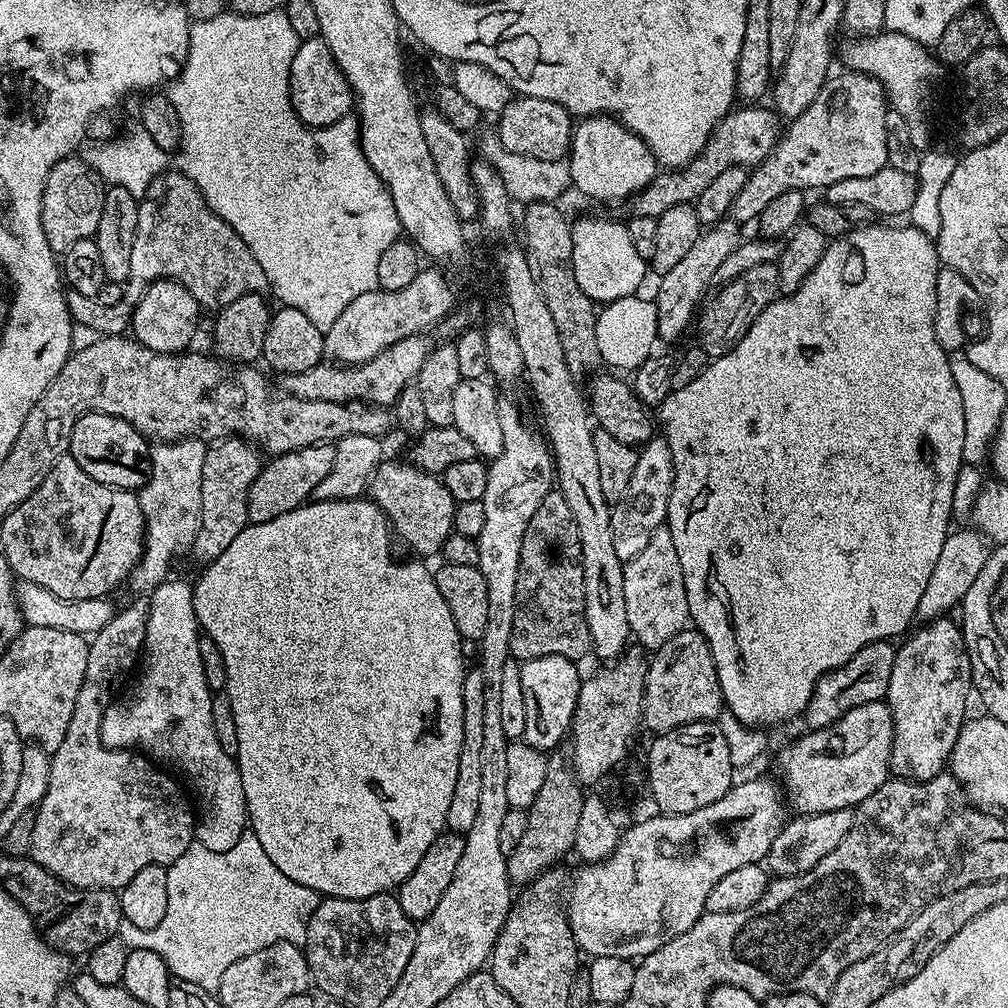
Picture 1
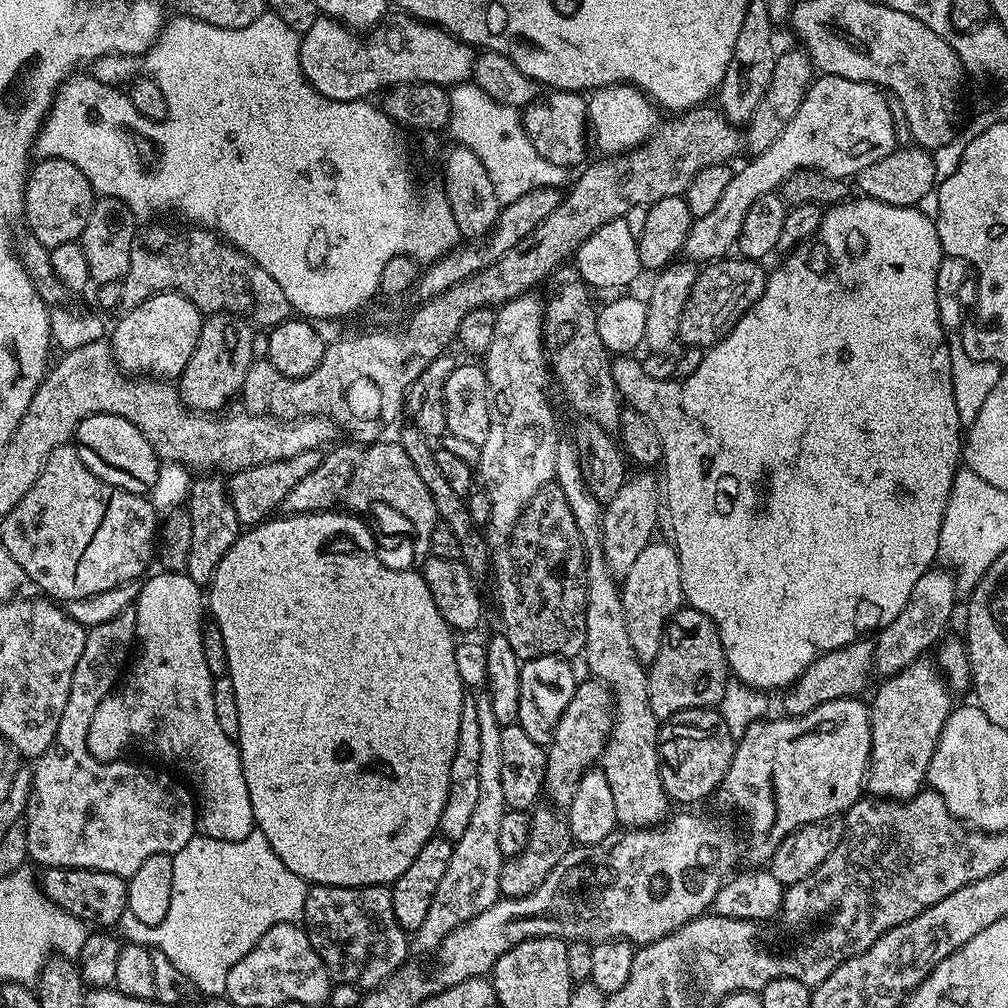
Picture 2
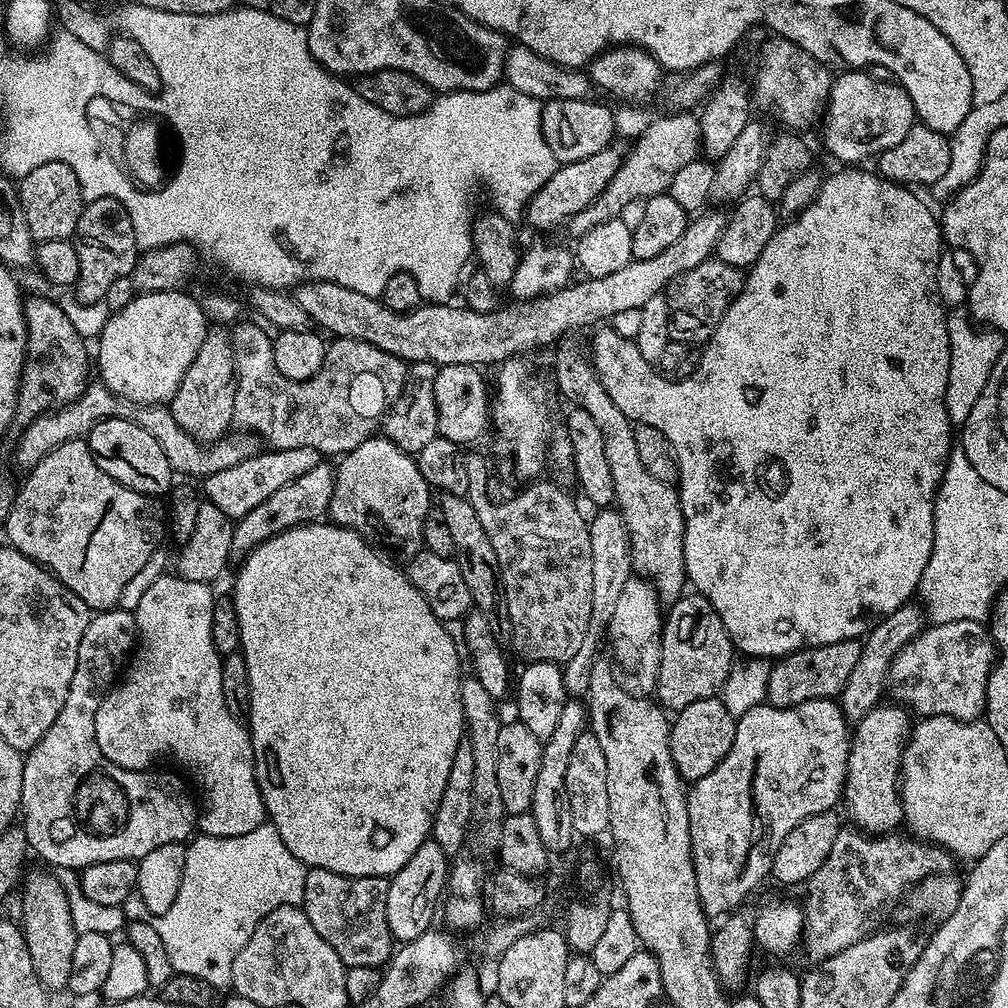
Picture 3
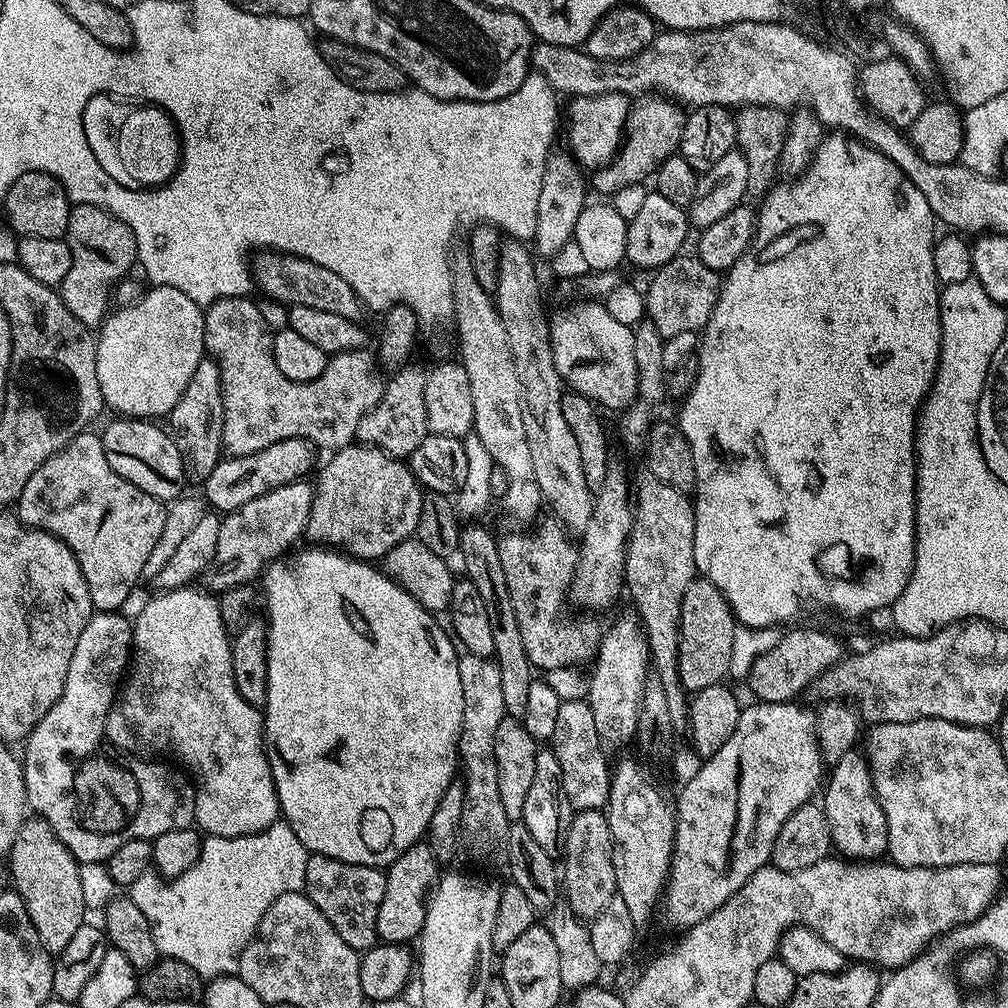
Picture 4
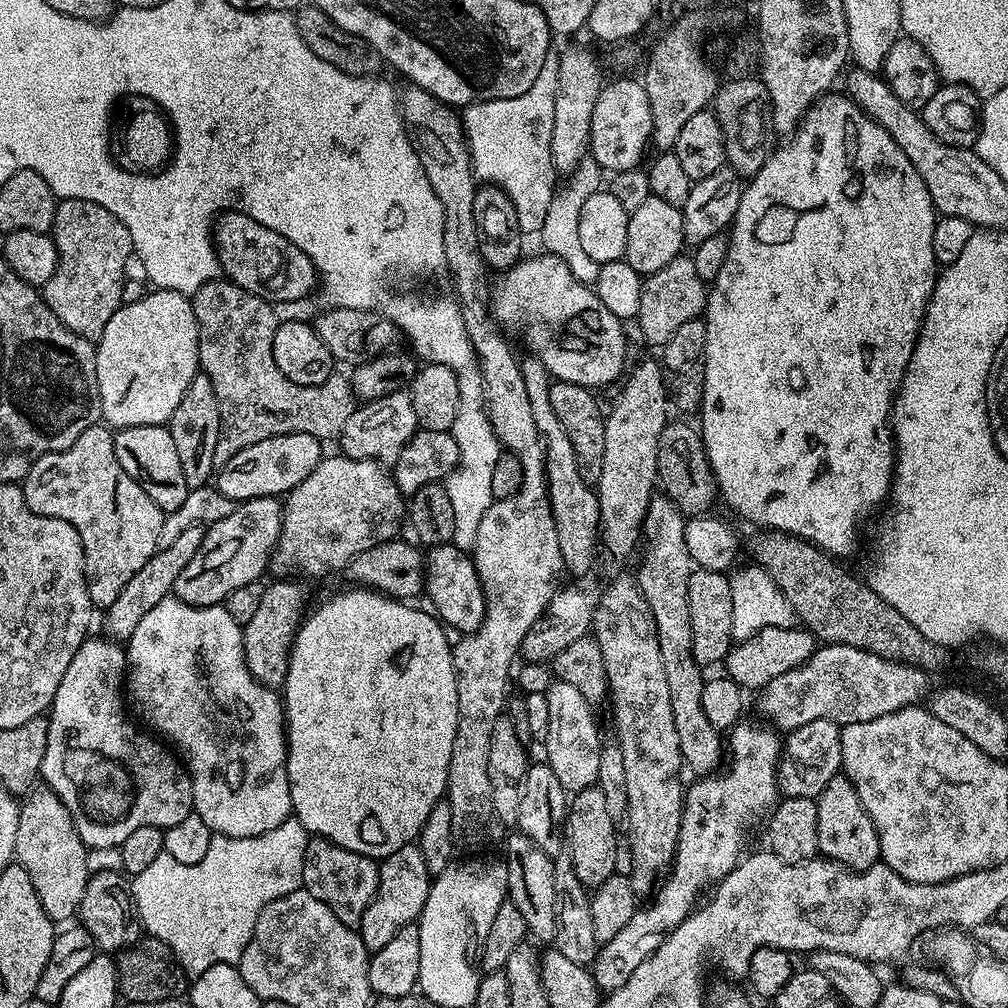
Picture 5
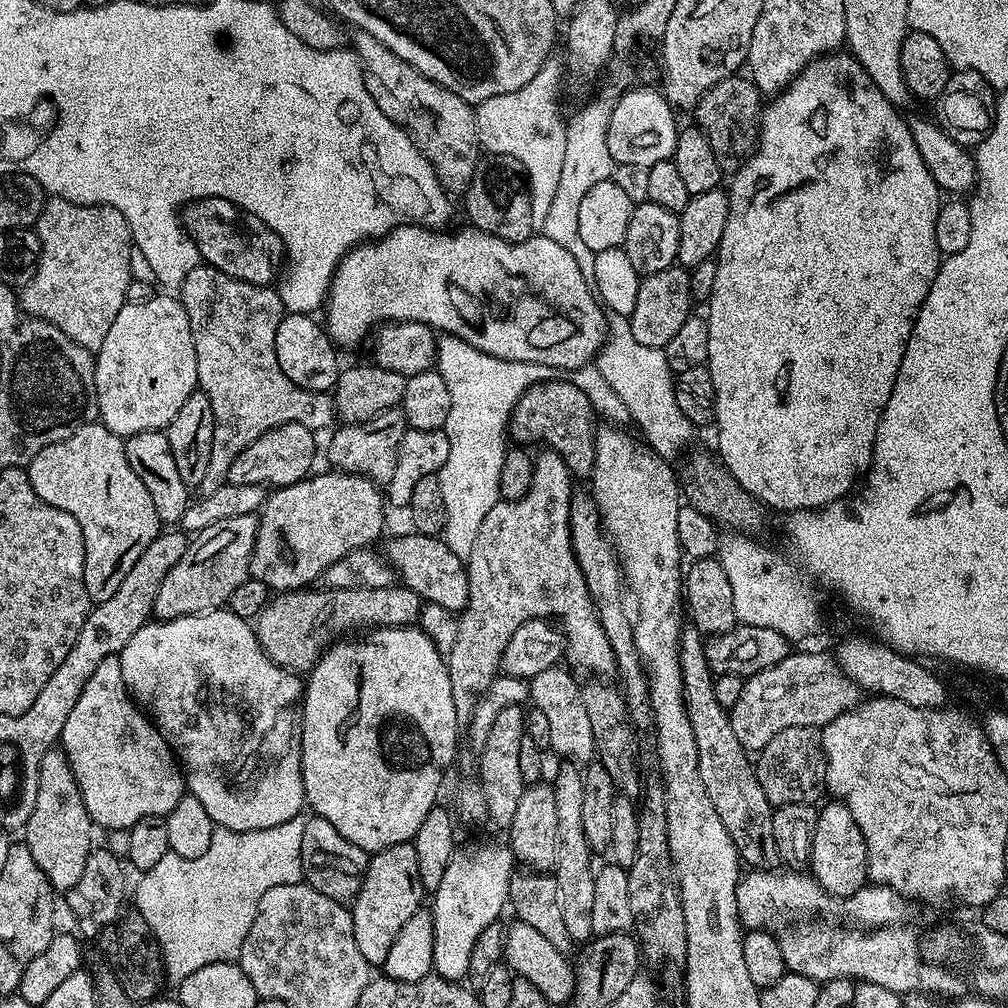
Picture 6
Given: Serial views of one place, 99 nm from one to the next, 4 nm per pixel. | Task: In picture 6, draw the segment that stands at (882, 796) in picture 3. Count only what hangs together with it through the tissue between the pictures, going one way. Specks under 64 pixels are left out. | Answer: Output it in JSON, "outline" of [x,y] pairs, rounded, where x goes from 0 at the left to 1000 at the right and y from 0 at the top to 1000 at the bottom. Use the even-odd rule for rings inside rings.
{"outline":[[[824,796],[810,807],[804,868],[817,881],[822,890],[840,891],[855,883],[861,876],[861,848],[859,831],[847,815],[847,808],[836,796]]]}

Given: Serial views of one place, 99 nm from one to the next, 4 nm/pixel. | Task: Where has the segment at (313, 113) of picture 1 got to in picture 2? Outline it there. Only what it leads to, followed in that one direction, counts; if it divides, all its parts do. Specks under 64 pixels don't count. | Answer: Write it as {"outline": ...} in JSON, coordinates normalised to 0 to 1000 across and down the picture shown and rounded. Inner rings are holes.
{"outline":[[[404,14],[386,15],[384,19],[373,25],[364,33],[365,40],[354,34],[350,29],[328,18],[314,18],[312,26],[304,30],[298,37],[298,64],[300,73],[319,93],[328,99],[347,101],[368,96],[368,91],[376,92],[391,83],[438,83],[451,85],[469,78],[468,67],[472,63],[473,53],[468,45],[458,42],[454,37],[447,36],[441,28],[434,24],[424,24],[414,16]]]}

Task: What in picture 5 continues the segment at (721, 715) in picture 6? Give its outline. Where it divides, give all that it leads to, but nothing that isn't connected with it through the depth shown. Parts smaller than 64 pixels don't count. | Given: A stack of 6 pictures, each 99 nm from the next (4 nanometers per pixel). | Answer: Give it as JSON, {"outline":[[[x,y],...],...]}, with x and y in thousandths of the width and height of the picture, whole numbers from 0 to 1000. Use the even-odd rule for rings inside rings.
{"outline":[[[658,490],[648,491],[643,499],[643,508],[639,511],[638,531],[643,536],[643,545],[639,548],[639,557],[635,564],[629,567],[631,577],[643,598],[645,609],[649,609],[649,617],[653,625],[653,641],[657,645],[657,657],[661,661],[661,678],[665,680],[665,704],[669,704],[669,724],[673,724],[673,740],[679,749],[679,757],[685,763],[694,766],[690,768],[706,768],[715,761],[720,750],[720,738],[716,733],[715,723],[704,720],[704,712],[700,712],[700,704],[696,702],[696,685],[700,674],[696,669],[696,660],[688,653],[687,644],[687,625],[685,619],[685,569],[688,563],[687,548],[681,546],[681,530],[679,521],[681,513],[672,504],[665,493]]]}

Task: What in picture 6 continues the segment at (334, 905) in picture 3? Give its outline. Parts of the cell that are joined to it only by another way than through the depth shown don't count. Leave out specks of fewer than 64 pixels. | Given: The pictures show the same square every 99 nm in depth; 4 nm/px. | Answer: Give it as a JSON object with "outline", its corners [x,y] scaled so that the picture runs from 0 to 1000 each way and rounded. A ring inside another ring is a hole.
{"outline":[[[310,808],[303,813],[300,823],[301,876],[315,883],[315,887],[323,887],[323,891],[331,891],[331,895],[336,897],[348,898],[361,874],[366,852],[366,846],[339,831],[339,827],[335,827],[335,823],[331,823],[323,812]]]}

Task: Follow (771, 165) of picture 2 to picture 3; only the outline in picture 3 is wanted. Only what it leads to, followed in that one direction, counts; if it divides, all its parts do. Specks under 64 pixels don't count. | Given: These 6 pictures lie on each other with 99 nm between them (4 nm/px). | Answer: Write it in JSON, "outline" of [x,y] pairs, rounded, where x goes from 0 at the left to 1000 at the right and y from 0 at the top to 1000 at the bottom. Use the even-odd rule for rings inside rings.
{"outline":[[[837,69],[825,81],[819,106],[815,112],[817,147],[837,165],[849,165],[860,155],[872,156],[873,152],[891,145],[905,124],[910,122],[905,99],[895,84],[884,78],[868,79],[857,69]],[[702,209],[688,213],[681,228],[677,228],[677,236],[673,236],[669,244],[661,244],[661,248],[649,252],[649,256],[625,257],[617,264],[617,268],[596,275],[572,277],[542,294],[534,294],[512,304],[516,306],[497,304],[490,310],[467,310],[462,304],[451,306],[448,300],[425,300],[407,310],[392,310],[372,294],[355,292],[353,288],[343,288],[341,284],[322,278],[307,278],[305,282],[296,282],[292,293],[296,304],[304,308],[307,318],[314,326],[322,330],[330,329],[328,332],[338,337],[358,337],[410,361],[431,359],[434,363],[491,362],[520,351],[516,349],[528,349],[543,341],[551,342],[570,325],[586,326],[592,319],[607,318],[609,312],[641,304],[641,299],[656,293],[669,276],[700,260],[709,251],[720,214],[718,210]]]}

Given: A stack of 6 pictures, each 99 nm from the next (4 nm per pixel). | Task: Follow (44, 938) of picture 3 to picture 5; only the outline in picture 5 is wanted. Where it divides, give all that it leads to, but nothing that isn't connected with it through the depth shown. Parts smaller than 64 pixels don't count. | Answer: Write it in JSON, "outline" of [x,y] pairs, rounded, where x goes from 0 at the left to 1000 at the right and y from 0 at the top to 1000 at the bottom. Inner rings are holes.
{"outline":[[[36,780],[31,783],[28,792],[28,795],[20,798],[18,831],[14,831],[15,856],[21,857],[26,867],[30,867],[30,875],[34,875],[34,887],[38,887],[42,903],[46,903],[52,914],[67,913],[70,909],[72,912],[78,906],[81,887],[89,868],[89,842],[83,838],[81,831],[77,831],[69,804],[62,800],[54,784],[47,780]]]}

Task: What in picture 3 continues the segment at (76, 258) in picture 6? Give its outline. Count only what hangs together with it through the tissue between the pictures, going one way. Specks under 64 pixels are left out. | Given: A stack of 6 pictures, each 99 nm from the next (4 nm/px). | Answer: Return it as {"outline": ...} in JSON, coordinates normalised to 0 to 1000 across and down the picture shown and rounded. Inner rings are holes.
{"outline":[[[113,196],[86,199],[81,216],[77,216],[73,241],[77,248],[77,276],[73,291],[83,302],[98,303],[112,280],[130,274],[137,257],[133,224],[129,224],[129,212],[125,212],[121,200]]]}

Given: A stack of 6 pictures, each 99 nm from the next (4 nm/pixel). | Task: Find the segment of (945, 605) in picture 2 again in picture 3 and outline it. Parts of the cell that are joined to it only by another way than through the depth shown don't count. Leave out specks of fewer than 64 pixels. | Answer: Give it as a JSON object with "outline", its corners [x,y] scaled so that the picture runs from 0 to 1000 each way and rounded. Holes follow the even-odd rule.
{"outline":[[[902,597],[896,599],[891,605],[887,605],[882,611],[876,611],[861,624],[853,640],[851,657],[847,660],[843,673],[839,673],[839,681],[831,691],[838,714],[842,716],[853,714],[862,704],[874,697],[876,690],[873,689],[876,687],[878,689],[881,667],[885,664],[886,653],[889,652],[893,643],[897,643],[902,635],[906,635],[912,627],[917,626],[918,622],[918,608],[908,598]]]}

